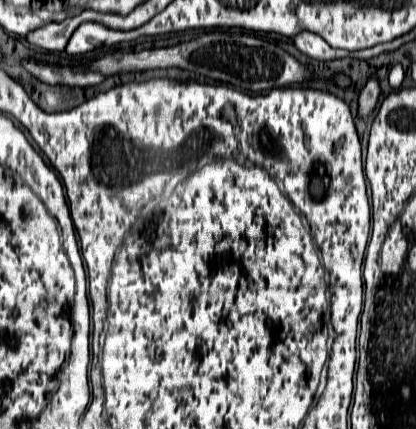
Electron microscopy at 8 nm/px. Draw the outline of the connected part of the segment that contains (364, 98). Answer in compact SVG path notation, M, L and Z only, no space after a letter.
M371 77L365 87L361 89L359 93L359 107L357 107L357 113L361 119L369 117L375 107L377 107L377 101L379 101L379 95L381 95L381 87L379 87L379 81L375 77Z

